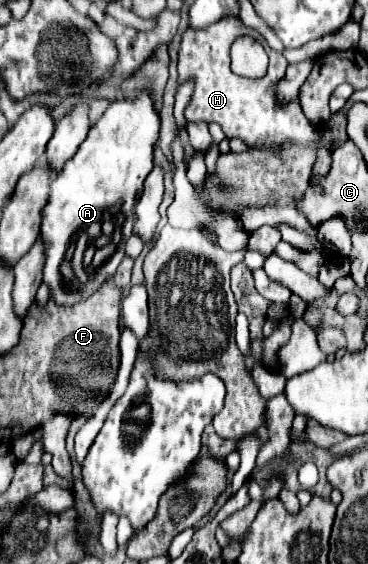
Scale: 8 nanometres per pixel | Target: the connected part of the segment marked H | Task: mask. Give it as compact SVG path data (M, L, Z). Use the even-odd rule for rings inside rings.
M222 18L222 22L214 22L208 28L202 30L186 30L182 36L182 44L178 50L178 86L184 82L192 80L194 82L194 92L190 96L190 102L184 110L186 120L206 120L206 122L216 122L222 126L224 134L228 138L242 138L248 142L252 148L260 150L282 150L286 142L296 142L296 144L318 144L318 158L312 168L312 176L322 176L330 170L330 154L326 146L322 146L324 132L320 126L314 126L306 114L302 114L302 108L298 102L292 102L284 106L282 110L274 110L274 94L272 86L274 82L286 72L286 58L272 50L268 42L264 40L262 34L258 34L254 28L244 26L240 18ZM238 36L252 36L262 42L266 54L270 56L270 66L266 76L262 78L244 78L238 76L230 70L230 46Z

